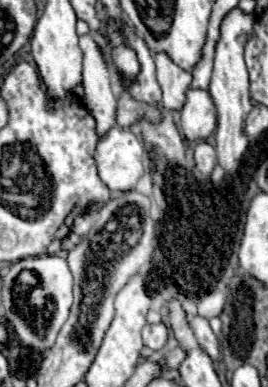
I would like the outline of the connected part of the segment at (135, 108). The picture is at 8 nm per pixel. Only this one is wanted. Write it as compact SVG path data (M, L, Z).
M122 92L118 96L118 110L116 110L116 122L124 128L134 124L140 118L150 118L152 122L160 120L160 112L154 106L146 106L142 102L136 102L128 92Z

